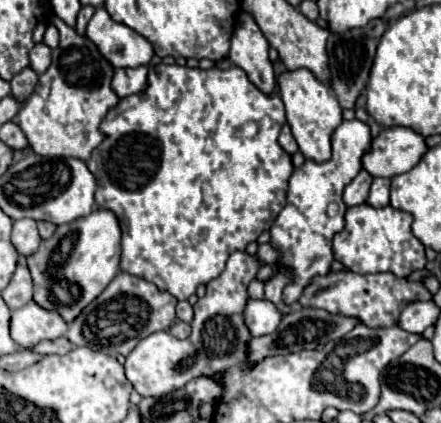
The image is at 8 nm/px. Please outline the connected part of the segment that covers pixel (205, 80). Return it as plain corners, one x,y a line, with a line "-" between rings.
168,64
150,66
146,90
130,94
126,98
120,98
118,104
102,118
100,132
102,132
104,140
98,148
94,148
90,160
86,162
90,172
96,178
96,184
98,184
96,194
94,194
96,204
102,210
114,212
114,216
118,218
120,228
122,228
120,270
156,284
158,290
170,292
178,300
186,300
188,296
192,296
196,292
196,288
200,284
208,284
210,280
220,276
222,270
226,268
228,256
234,250
246,250
246,246
250,242
254,242
264,230
268,230
274,224
278,212
286,204
288,178
292,176
294,166
290,162
290,156
278,144
278,134
280,134
280,128
284,124
286,124
286,112
284,112
284,104
282,104
280,96
278,94
272,94
272,96
262,94
248,80
246,72
242,72
242,68
238,68
238,66
232,66
228,70
220,70
220,68
202,70
202,68
188,68
188,66
178,66
178,64
174,64
174,66
168,66

